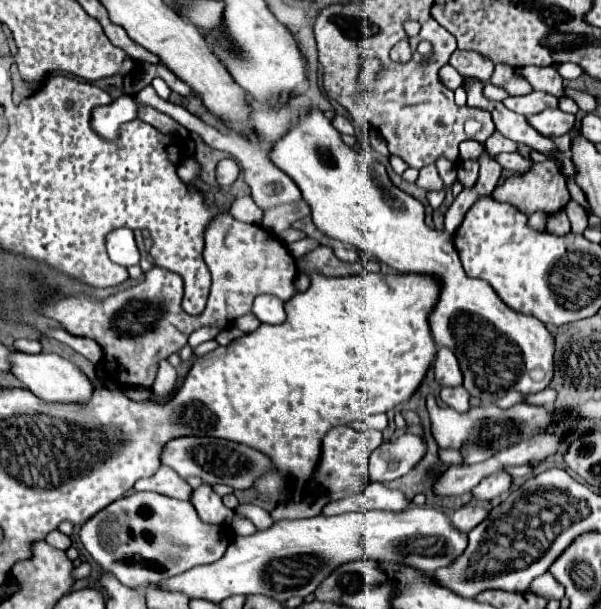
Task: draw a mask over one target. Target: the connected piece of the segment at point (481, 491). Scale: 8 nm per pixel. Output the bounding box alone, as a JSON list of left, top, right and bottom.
[472,470,512,502]

